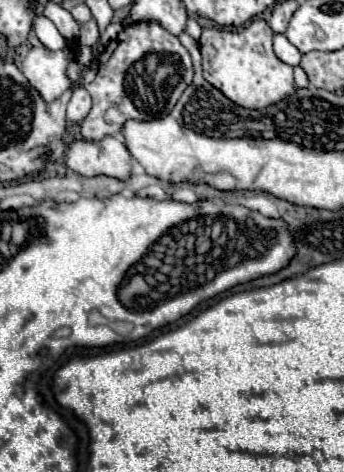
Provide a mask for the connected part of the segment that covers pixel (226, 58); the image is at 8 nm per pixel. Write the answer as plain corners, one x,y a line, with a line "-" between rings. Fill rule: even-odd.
257,16
243,28
203,28
199,38
203,78
243,108
265,108
293,92
293,68
273,52
273,30

